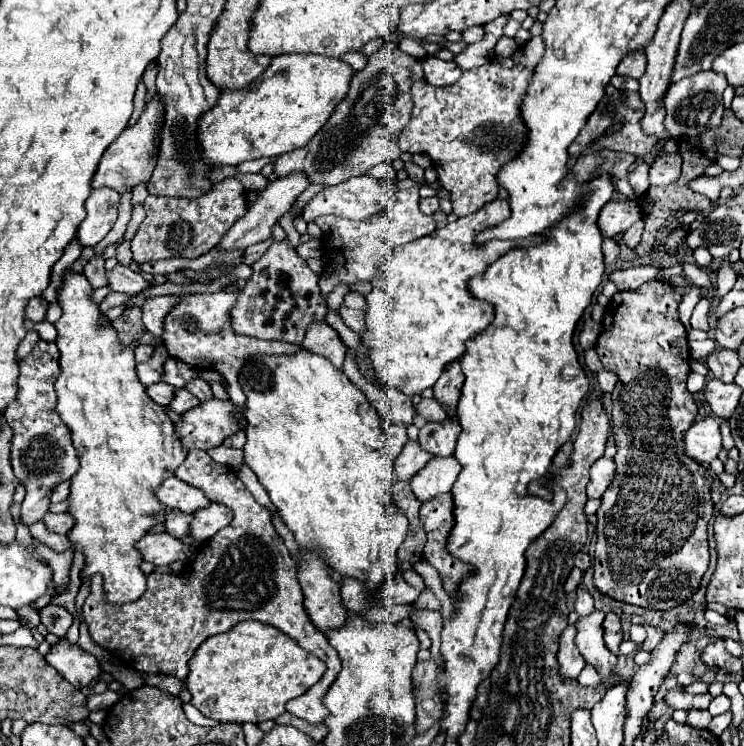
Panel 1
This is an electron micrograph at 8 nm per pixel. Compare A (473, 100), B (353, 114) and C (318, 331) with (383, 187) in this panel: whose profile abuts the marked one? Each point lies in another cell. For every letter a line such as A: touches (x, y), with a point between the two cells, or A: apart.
A: apart
B: touches (345, 181)
C: apart

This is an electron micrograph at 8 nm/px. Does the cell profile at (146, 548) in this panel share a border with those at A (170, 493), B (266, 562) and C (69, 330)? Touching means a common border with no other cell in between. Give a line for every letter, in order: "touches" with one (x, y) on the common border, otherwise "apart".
A: apart
B: touches (191, 559)
C: touches (137, 549)

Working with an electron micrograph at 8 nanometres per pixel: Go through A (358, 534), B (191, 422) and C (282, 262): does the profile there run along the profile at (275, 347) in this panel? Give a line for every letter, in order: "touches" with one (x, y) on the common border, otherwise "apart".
A: touches (249, 357)
B: touches (234, 403)
C: touches (252, 336)

